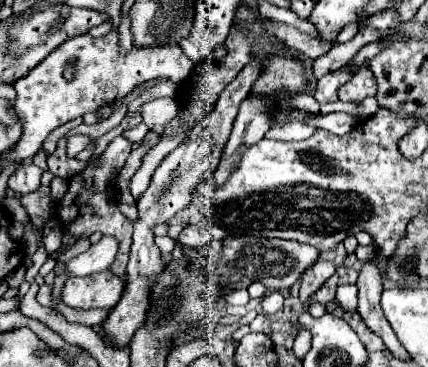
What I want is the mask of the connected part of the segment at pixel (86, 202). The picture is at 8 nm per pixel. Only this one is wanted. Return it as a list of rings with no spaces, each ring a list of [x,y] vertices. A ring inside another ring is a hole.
[[[117,136],[105,150],[103,154],[103,162],[99,166],[87,166],[83,170],[83,174],[77,174],[75,178],[71,178],[71,190],[67,190],[67,194],[63,196],[63,200],[59,202],[59,208],[57,208],[57,216],[59,220],[65,224],[63,232],[63,242],[69,242],[67,238],[69,236],[79,236],[79,238],[87,238],[89,234],[93,232],[101,232],[101,234],[111,234],[119,240],[119,252],[117,252],[117,258],[115,262],[109,266],[109,270],[113,274],[125,274],[125,266],[127,266],[127,260],[129,260],[129,246],[132,244],[133,234],[133,222],[129,218],[125,218],[121,214],[120,210],[109,206],[109,202],[113,200],[111,198],[111,192],[109,192],[109,176],[113,170],[117,168],[123,168],[123,162],[127,160],[131,152],[131,142],[123,136]]]

